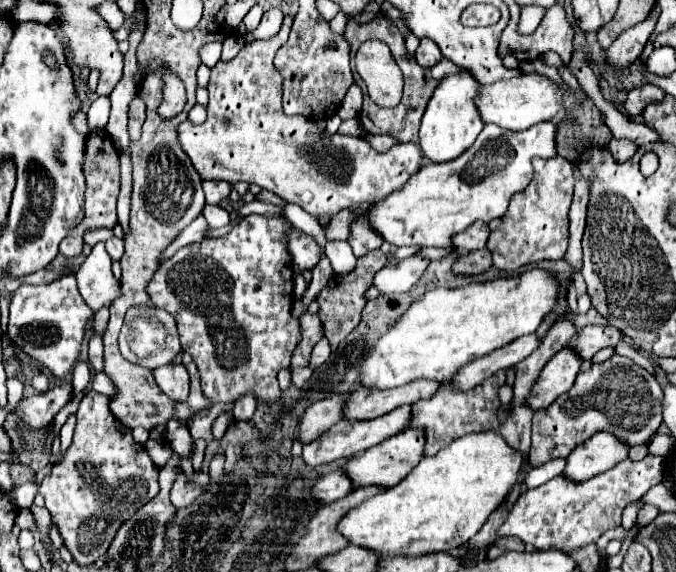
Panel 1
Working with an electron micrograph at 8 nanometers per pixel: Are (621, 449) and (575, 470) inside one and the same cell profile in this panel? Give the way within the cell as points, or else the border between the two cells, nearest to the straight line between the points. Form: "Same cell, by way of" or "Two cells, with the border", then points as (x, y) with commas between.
Same cell, by way of (598, 462)

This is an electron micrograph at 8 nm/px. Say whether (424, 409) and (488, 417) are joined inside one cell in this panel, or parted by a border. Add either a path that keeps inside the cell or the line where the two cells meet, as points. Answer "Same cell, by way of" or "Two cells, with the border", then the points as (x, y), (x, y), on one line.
Same cell, by way of (456, 411)

